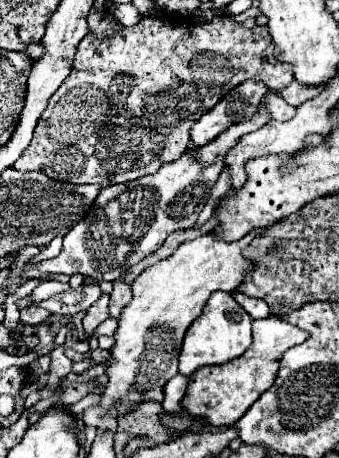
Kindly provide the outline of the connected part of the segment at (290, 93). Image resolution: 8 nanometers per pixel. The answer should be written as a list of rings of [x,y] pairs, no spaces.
[[[293,80],[289,86],[285,86],[283,90],[279,90],[277,94],[279,94],[287,104],[299,106],[299,104],[303,104],[305,100],[315,98],[321,90],[323,90],[323,86],[319,86],[319,88],[313,88],[313,86],[301,86],[299,82]]]

